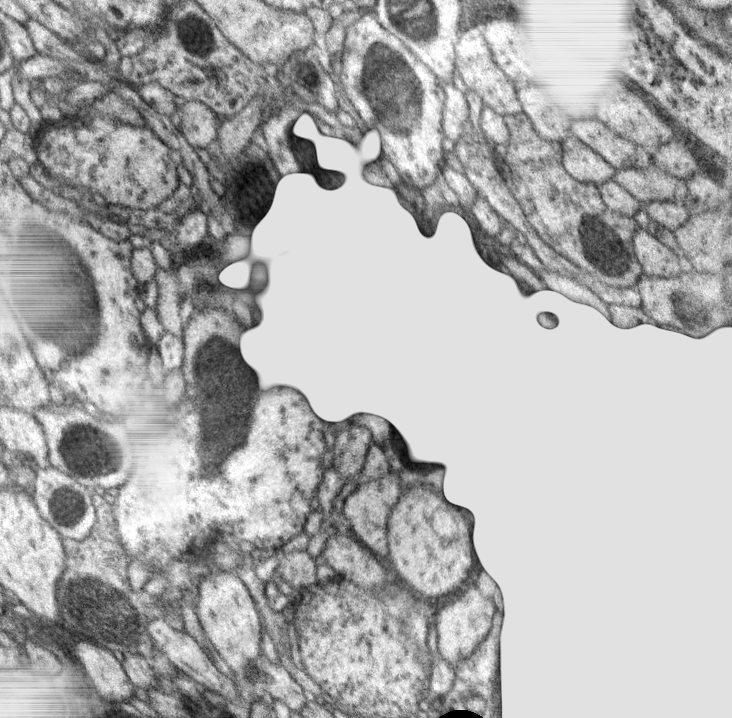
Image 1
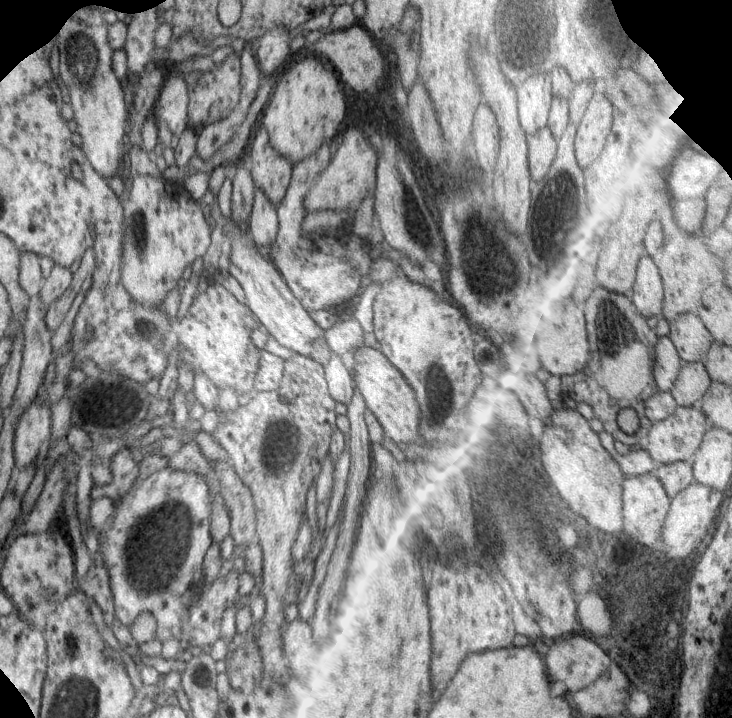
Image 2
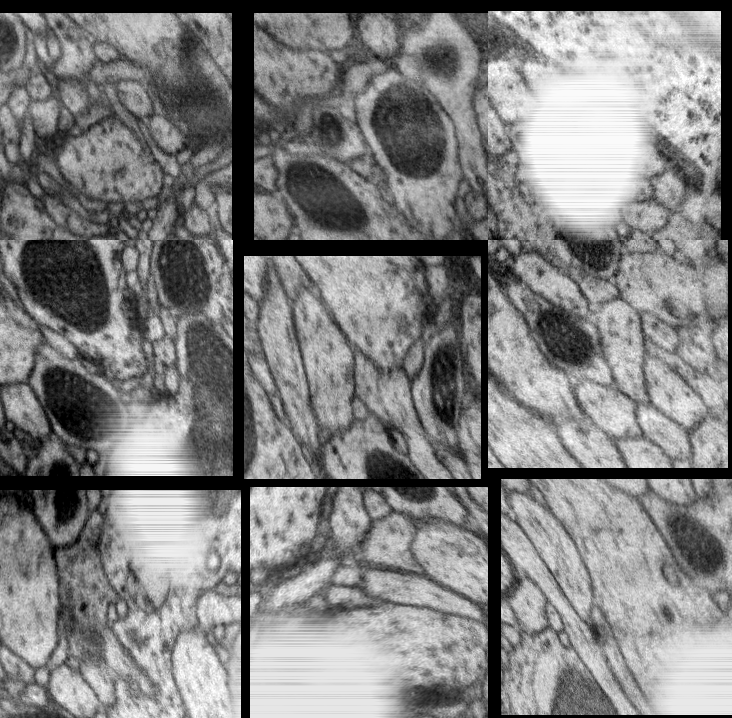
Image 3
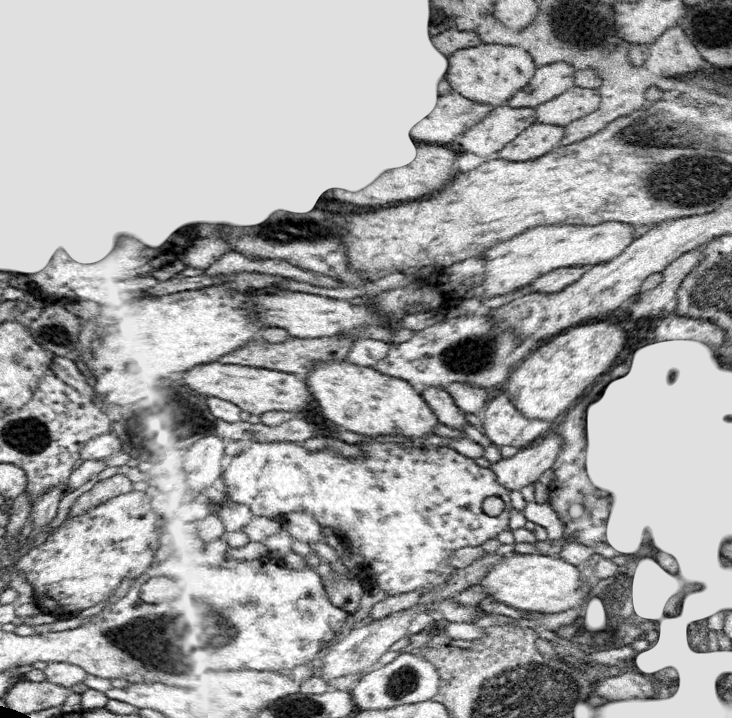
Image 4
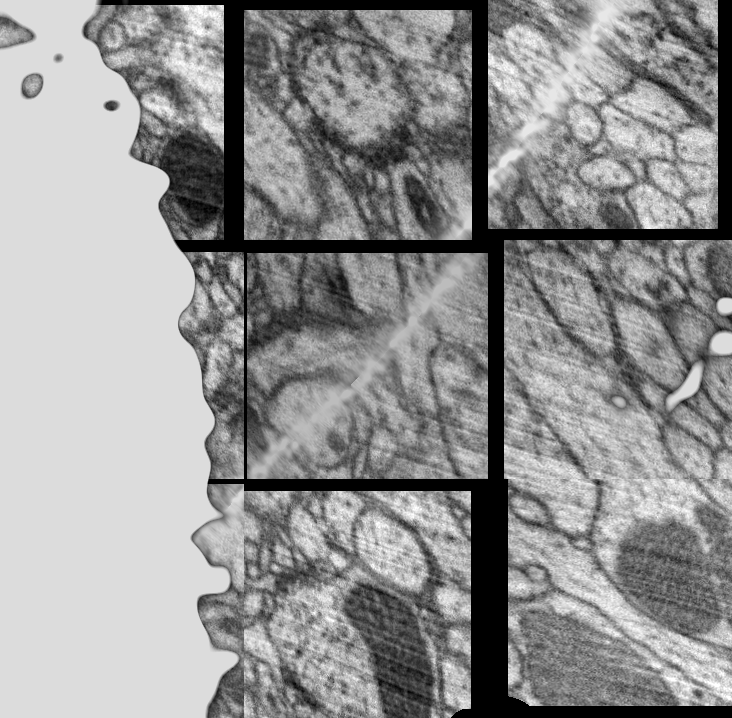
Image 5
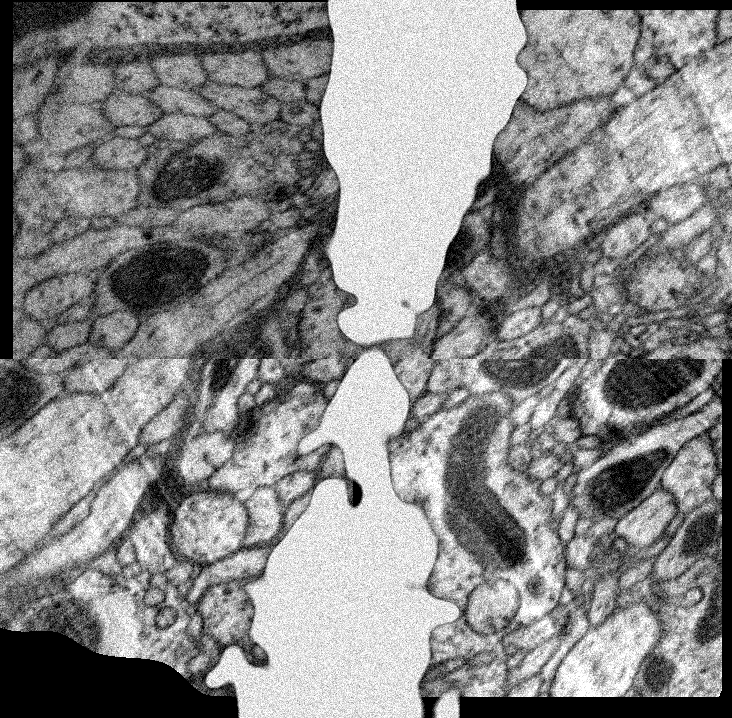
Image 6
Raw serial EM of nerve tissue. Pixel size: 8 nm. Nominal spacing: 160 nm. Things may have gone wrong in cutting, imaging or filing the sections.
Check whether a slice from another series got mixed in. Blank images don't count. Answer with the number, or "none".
none

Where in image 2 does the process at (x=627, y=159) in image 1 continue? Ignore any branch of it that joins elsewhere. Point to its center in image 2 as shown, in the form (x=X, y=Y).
(x=675, y=439)

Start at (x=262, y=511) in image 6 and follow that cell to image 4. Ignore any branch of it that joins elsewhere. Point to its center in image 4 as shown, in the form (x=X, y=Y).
(x=501, y=421)

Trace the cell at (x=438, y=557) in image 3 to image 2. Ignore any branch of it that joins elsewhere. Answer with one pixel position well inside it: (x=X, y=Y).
(x=305, y=106)

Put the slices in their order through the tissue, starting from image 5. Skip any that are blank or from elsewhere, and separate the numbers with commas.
5, 4, 1, 3, 6, 2

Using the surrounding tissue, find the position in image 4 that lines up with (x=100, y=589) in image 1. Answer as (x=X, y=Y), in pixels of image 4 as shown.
(x=502, y=694)

